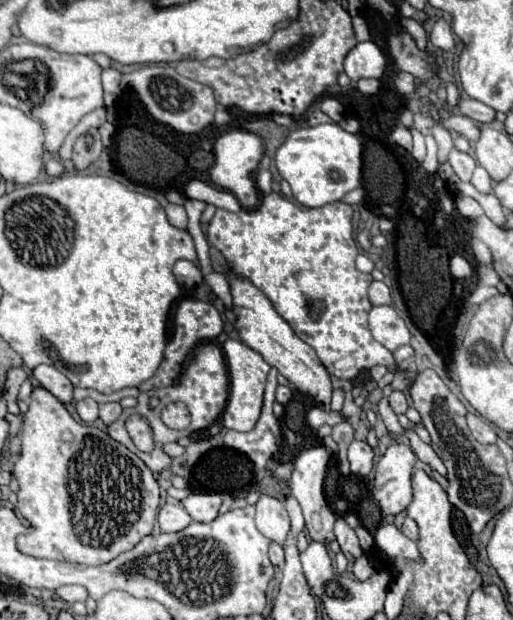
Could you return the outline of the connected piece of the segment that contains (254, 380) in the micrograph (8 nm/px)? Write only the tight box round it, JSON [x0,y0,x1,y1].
[223,339,269,431]

